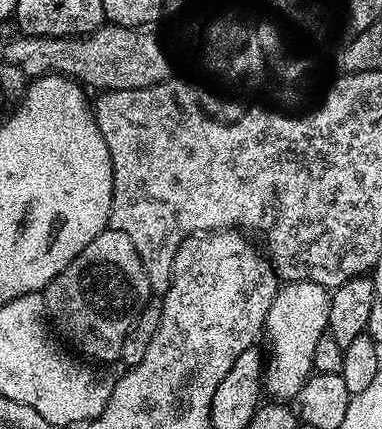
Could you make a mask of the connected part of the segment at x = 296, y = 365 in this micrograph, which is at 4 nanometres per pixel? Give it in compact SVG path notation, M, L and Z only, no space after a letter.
M312 281L285 283L277 289L271 302L270 312L267 313L264 336L270 342L270 359L265 367L265 391L272 396L279 396L284 400L295 399L304 386L305 380L311 377L315 345L328 329L331 304L331 293L327 287L314 284Z

